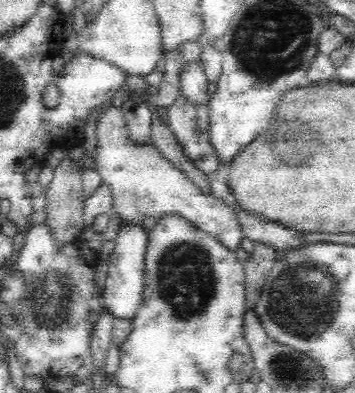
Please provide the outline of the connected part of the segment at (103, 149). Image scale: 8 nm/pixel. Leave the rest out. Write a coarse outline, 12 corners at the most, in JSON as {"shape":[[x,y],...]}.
{"shape":[[112,105],[95,169],[120,226],[178,213],[239,254],[236,208],[203,193]]}

